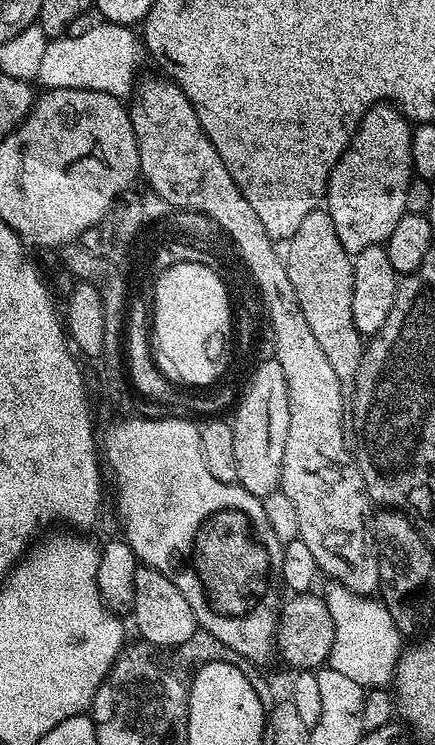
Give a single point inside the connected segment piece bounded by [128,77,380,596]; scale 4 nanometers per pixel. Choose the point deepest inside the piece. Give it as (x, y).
(320, 476)

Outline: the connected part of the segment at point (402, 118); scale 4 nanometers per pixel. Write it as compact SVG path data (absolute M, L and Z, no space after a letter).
M387 102L375 104L334 166L328 179L326 210L349 254L366 250L366 246L387 245L394 226L398 226L398 218L404 216L406 190L414 178L410 154L412 129L413 125L399 108Z

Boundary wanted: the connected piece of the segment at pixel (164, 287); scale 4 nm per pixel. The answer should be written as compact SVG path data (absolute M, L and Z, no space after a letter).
M176 264L155 279L156 312L154 308L150 316L154 348L159 359L164 359L188 384L217 383L215 380L224 372L228 335L234 332L234 325L228 320L228 308L224 308L230 291L214 269L207 264Z

